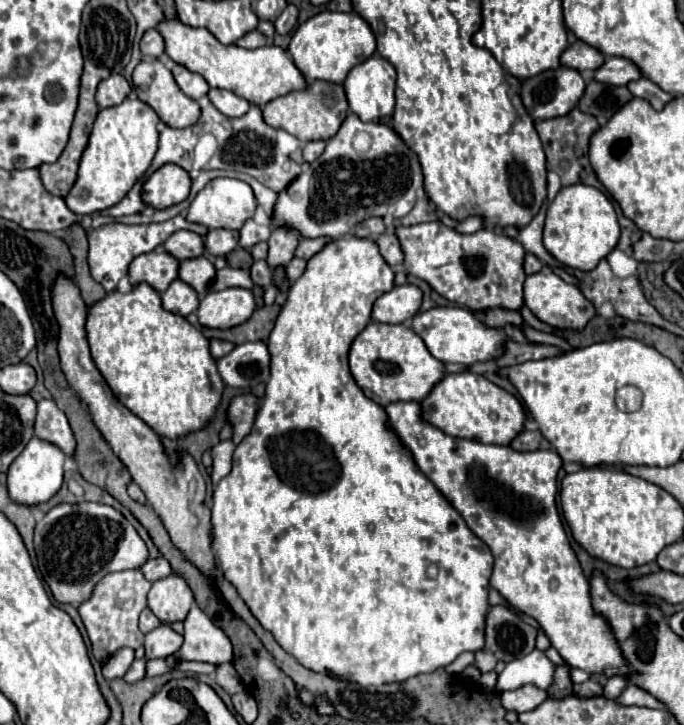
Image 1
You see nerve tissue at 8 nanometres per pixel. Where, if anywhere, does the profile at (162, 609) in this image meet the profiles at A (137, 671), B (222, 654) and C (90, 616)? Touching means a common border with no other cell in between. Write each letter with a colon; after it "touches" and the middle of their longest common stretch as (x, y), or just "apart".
A: apart
B: touches (188, 612)
C: touches (147, 595)

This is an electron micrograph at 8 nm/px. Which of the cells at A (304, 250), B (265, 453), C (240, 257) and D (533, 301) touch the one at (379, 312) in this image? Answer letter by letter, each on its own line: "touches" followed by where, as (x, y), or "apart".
A: apart
B: touches (377, 298)
C: apart
D: apart

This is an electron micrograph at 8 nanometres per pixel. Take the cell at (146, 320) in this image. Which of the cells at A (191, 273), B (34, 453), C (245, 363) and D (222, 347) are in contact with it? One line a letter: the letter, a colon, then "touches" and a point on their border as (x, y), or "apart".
A: apart
B: apart
C: touches (218, 373)
D: touches (210, 351)

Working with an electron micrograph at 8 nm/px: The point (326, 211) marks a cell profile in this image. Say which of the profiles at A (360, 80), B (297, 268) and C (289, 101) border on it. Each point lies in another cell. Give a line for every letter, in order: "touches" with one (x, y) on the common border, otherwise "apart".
A: touches (363, 120)
B: apart
C: touches (339, 128)

